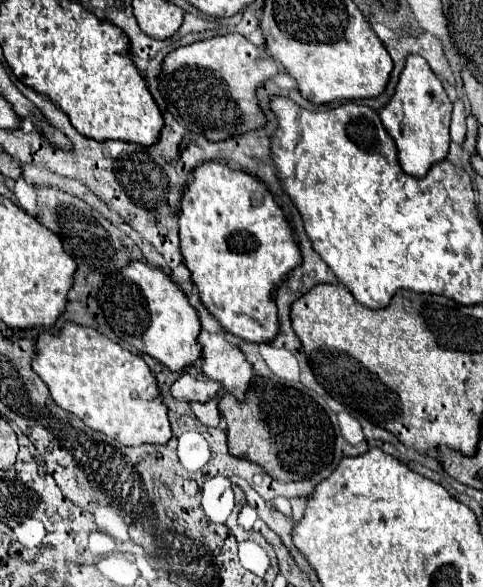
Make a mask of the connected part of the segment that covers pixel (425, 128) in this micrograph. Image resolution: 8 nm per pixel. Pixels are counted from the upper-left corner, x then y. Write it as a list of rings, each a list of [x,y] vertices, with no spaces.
[[[411,55],[405,63],[405,69],[399,77],[395,95],[391,101],[379,111],[379,117],[395,139],[399,149],[399,163],[405,173],[413,177],[423,177],[431,165],[443,161],[449,153],[449,121],[451,121],[453,103],[447,97],[441,79],[429,69],[423,57]]]

